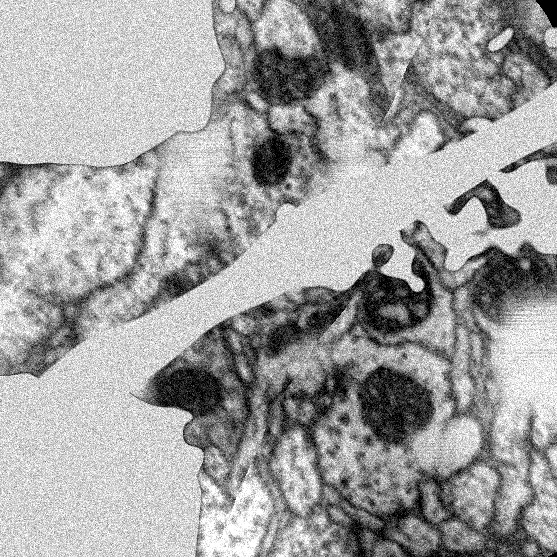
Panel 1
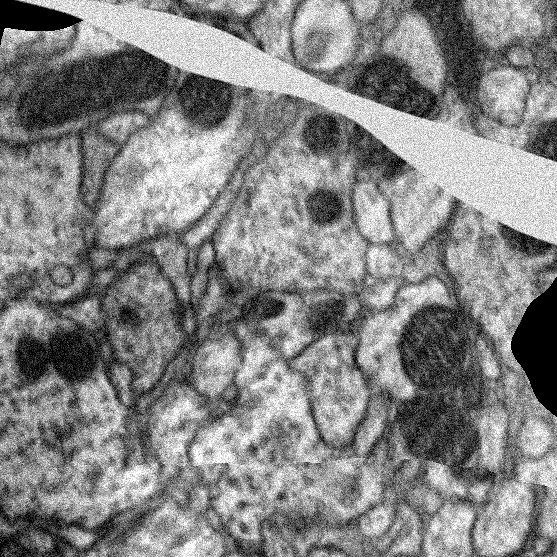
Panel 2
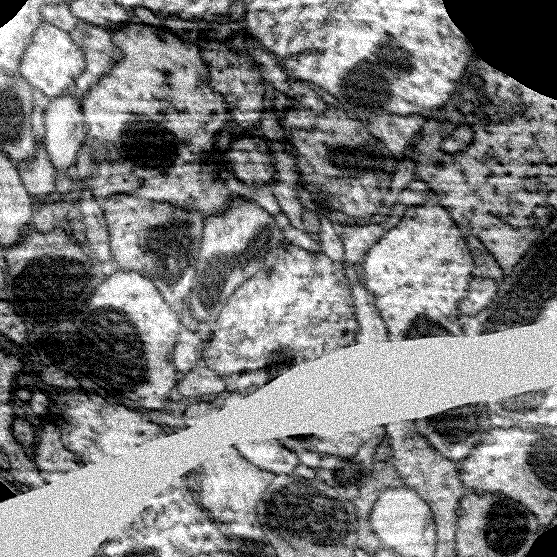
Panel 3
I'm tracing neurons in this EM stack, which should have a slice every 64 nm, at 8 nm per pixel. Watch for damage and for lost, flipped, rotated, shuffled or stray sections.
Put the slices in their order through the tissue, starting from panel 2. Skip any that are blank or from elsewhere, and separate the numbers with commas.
2, 3, 1

